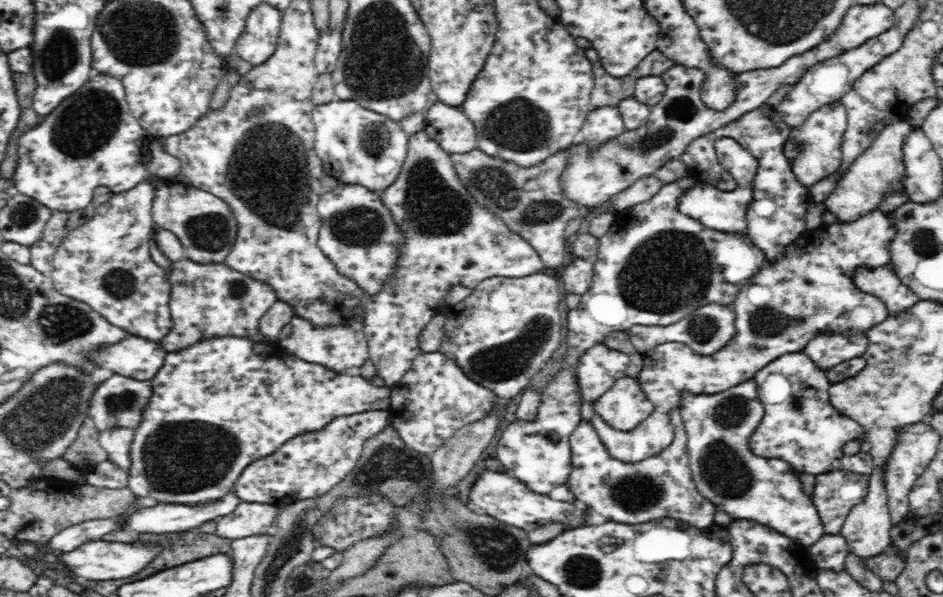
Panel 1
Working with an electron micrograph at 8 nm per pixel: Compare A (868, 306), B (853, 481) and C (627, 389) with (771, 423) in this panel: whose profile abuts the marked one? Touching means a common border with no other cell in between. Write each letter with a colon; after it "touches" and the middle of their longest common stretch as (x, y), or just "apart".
A: touches (775, 360)
B: touches (827, 472)
C: apart

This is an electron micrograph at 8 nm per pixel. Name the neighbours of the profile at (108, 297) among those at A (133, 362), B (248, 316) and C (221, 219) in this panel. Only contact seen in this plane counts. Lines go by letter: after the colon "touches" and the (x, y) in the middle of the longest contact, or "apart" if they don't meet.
A: touches (143, 337)
B: touches (167, 306)
C: touches (153, 200)

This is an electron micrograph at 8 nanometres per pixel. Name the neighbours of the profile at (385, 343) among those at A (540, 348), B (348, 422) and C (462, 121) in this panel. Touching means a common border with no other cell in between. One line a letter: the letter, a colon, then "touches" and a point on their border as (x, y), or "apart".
A: touches (502, 276)
B: apart
C: touches (435, 141)

